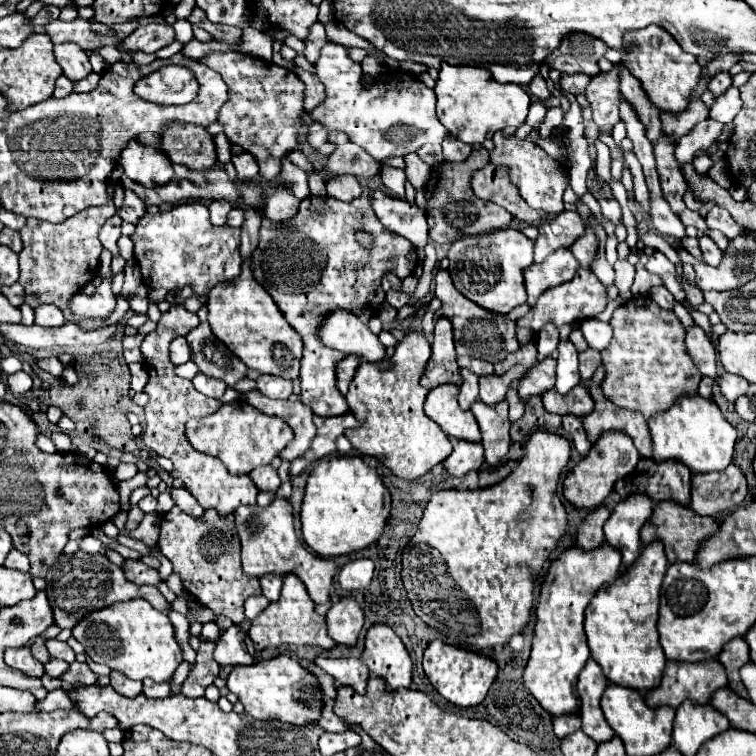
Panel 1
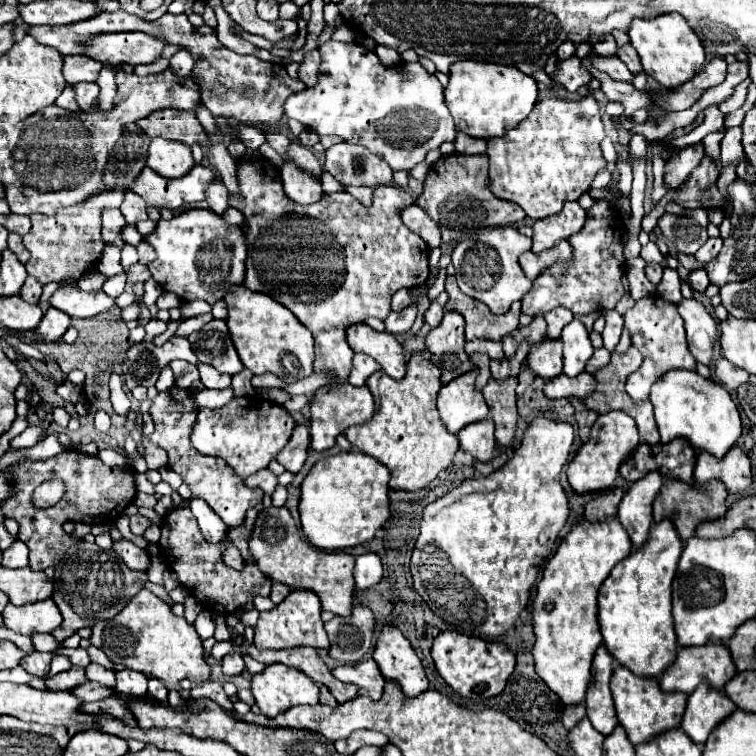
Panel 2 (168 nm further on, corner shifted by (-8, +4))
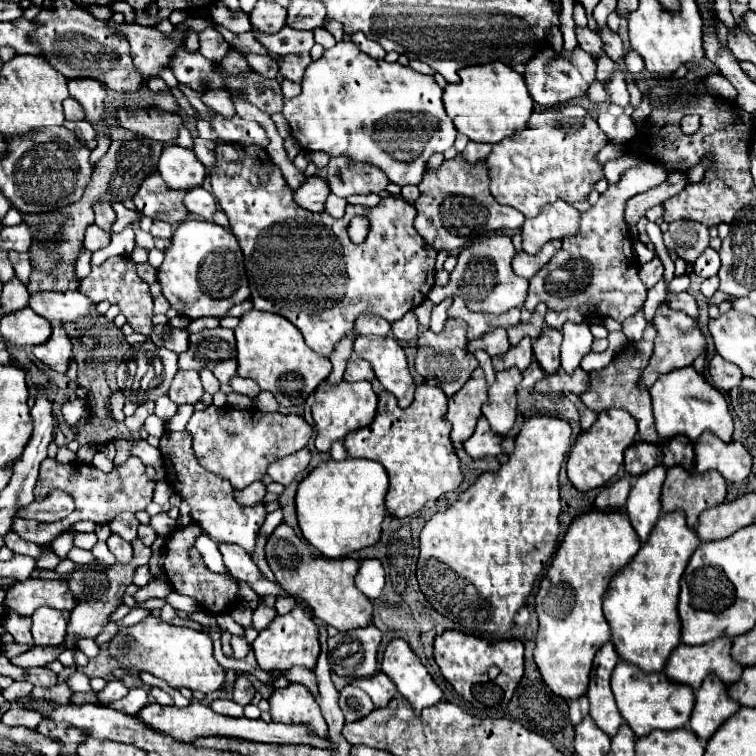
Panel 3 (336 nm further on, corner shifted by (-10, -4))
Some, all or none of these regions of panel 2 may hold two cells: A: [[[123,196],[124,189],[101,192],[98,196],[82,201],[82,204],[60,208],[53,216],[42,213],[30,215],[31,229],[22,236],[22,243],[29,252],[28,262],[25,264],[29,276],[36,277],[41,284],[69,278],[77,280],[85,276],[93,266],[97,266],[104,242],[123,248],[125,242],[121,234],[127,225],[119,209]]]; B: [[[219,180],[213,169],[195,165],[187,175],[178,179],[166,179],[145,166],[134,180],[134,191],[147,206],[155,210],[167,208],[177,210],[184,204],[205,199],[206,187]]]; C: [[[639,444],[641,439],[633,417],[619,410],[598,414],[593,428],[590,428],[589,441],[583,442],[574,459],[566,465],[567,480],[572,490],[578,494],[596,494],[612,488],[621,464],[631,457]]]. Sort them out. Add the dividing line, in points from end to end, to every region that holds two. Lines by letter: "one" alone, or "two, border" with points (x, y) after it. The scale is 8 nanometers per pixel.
A: two, border (118, 208), (106, 207), (101, 212), (100, 236), (103, 242)
B: one
C: one

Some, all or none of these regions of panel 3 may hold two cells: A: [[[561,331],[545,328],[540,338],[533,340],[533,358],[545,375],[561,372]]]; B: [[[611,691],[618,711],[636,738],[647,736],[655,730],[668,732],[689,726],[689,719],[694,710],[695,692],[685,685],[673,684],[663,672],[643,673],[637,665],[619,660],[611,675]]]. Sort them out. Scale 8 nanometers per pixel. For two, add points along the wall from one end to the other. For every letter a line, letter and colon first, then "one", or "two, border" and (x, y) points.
A: one
B: one

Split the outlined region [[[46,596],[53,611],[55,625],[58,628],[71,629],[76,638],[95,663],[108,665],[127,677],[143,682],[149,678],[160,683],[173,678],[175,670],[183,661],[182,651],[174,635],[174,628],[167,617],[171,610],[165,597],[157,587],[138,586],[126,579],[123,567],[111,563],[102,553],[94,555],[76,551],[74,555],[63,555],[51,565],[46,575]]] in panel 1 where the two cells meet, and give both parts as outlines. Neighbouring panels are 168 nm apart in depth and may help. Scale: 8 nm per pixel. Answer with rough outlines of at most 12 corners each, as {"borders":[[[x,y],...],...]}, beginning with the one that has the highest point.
{"borders":[[[100,552],[60,554],[45,593],[55,625],[135,598],[167,616],[157,587],[131,583]],[[135,598],[71,628],[95,663],[140,682],[183,661],[166,614]]]}

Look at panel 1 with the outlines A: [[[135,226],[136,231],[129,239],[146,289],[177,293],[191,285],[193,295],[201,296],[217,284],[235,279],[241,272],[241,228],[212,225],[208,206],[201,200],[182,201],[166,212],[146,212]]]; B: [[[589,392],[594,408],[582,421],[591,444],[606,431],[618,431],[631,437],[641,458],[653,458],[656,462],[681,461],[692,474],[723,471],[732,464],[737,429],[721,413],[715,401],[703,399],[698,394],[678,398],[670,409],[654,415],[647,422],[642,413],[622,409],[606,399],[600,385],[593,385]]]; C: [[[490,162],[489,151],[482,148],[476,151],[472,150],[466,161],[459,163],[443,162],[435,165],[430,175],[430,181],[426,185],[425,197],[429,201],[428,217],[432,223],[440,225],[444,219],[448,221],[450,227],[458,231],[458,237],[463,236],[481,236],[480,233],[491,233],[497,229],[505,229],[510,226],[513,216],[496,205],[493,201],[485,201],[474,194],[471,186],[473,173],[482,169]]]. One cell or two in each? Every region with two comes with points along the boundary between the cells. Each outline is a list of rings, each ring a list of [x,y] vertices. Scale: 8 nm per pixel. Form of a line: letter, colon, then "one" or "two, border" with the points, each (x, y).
A: one
B: two, border (647, 422), (652, 442), (653, 458)
C: one

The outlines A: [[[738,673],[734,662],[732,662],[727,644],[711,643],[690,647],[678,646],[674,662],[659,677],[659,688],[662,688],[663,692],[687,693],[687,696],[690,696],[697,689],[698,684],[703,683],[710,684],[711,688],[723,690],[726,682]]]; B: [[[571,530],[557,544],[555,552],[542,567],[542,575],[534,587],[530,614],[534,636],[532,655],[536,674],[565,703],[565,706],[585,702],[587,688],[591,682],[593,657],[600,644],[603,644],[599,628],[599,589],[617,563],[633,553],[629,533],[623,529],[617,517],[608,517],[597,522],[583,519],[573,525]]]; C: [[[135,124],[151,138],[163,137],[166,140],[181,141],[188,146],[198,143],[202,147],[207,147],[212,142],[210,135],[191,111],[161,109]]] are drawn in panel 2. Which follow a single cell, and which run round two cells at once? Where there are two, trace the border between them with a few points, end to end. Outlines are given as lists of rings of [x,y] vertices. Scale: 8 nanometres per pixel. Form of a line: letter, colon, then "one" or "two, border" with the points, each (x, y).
A: one
B: one
C: one

